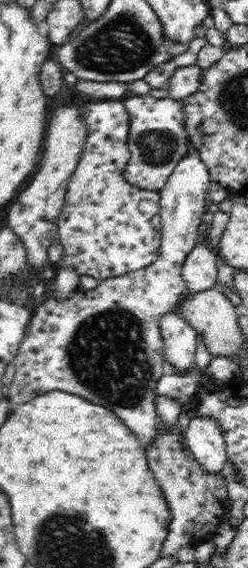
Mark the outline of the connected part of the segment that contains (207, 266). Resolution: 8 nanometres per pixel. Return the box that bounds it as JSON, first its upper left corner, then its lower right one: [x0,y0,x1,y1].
[182,244,218,296]

